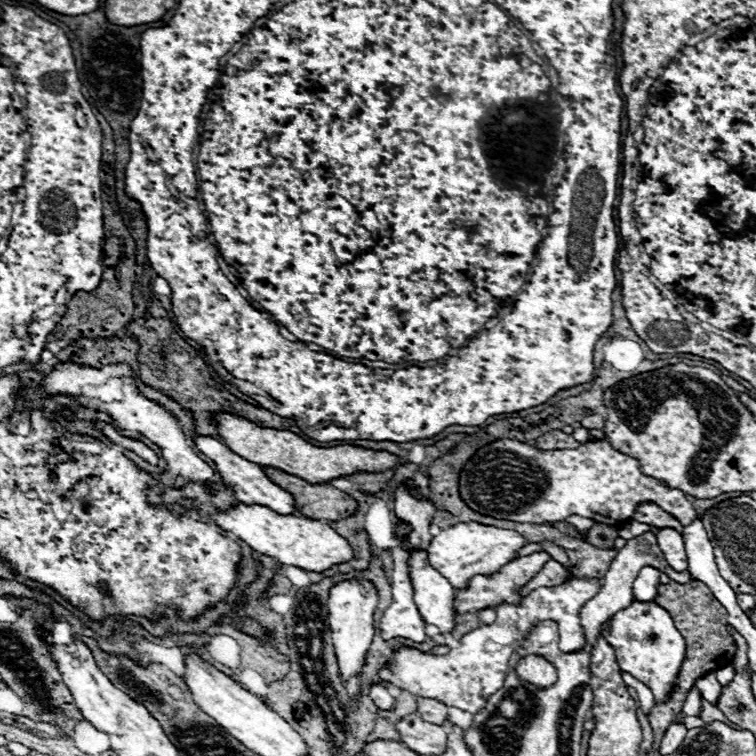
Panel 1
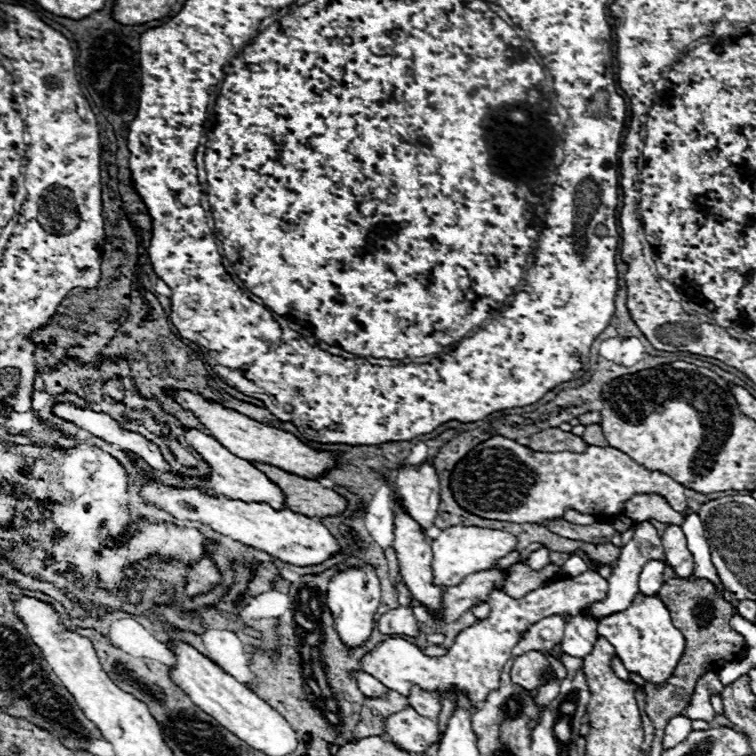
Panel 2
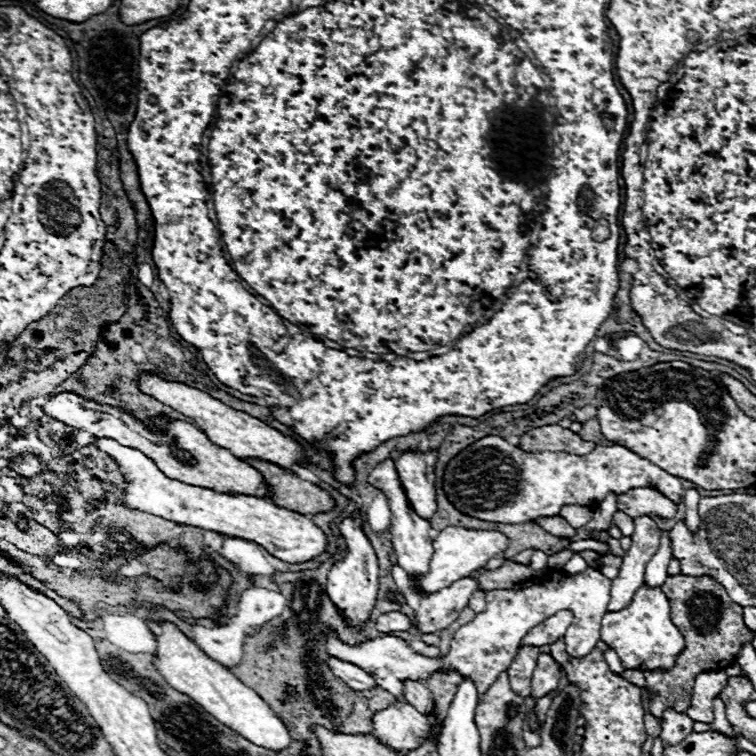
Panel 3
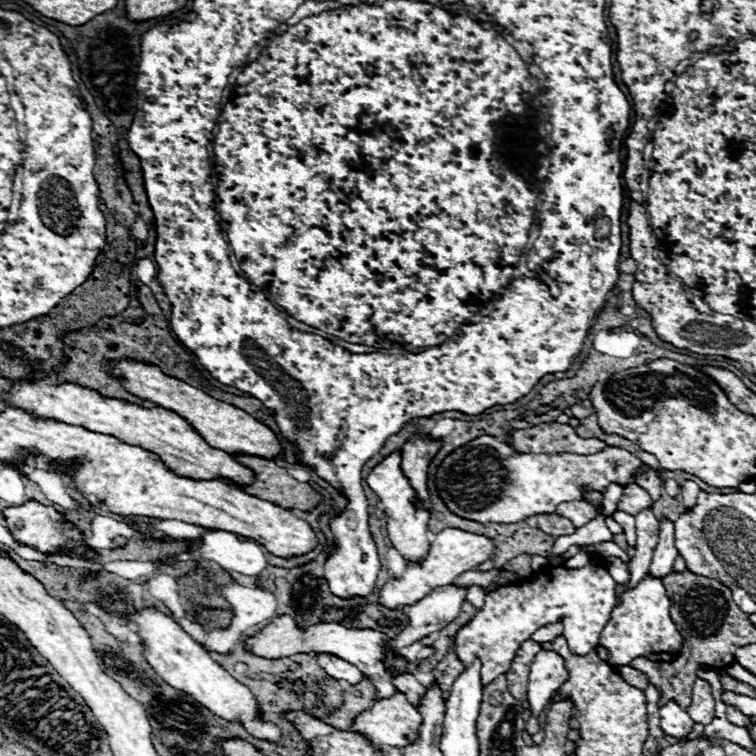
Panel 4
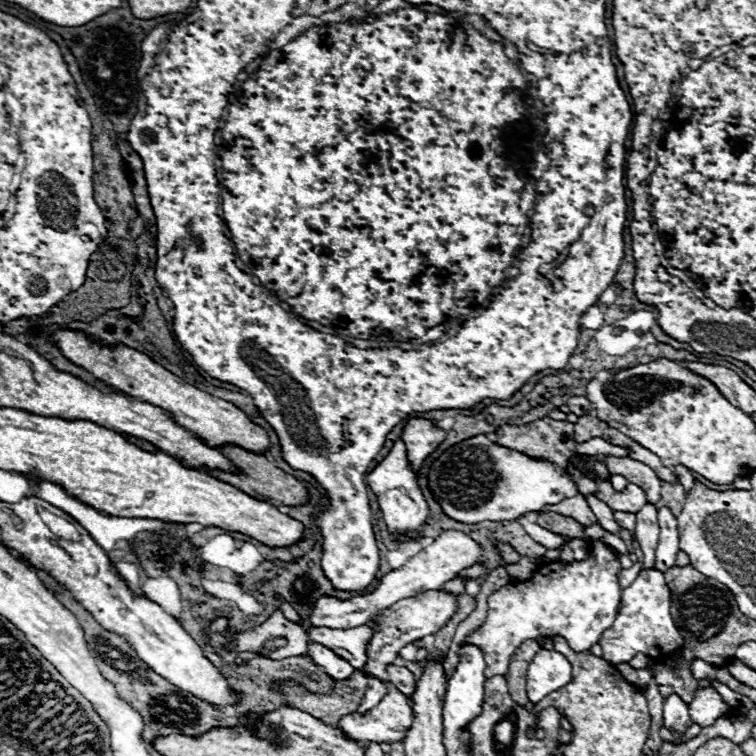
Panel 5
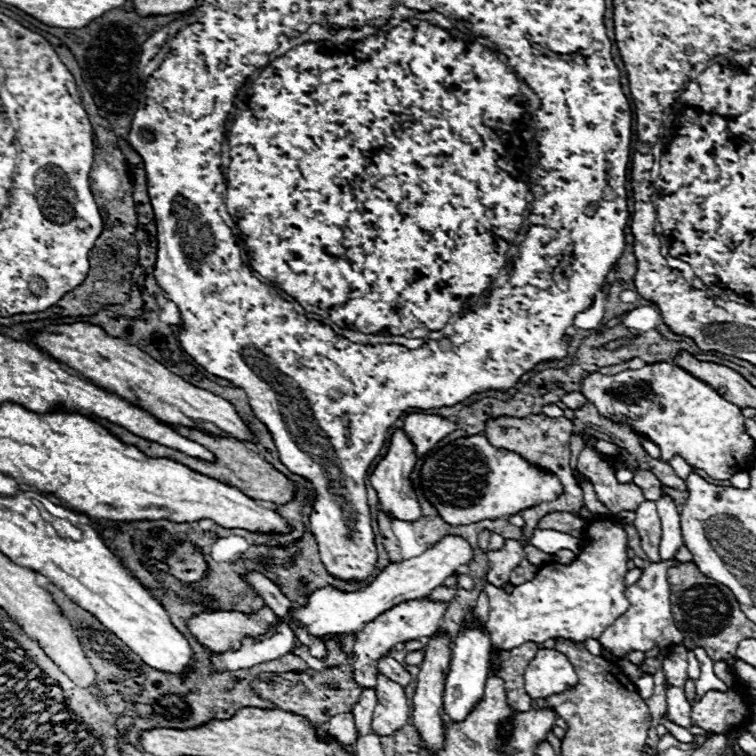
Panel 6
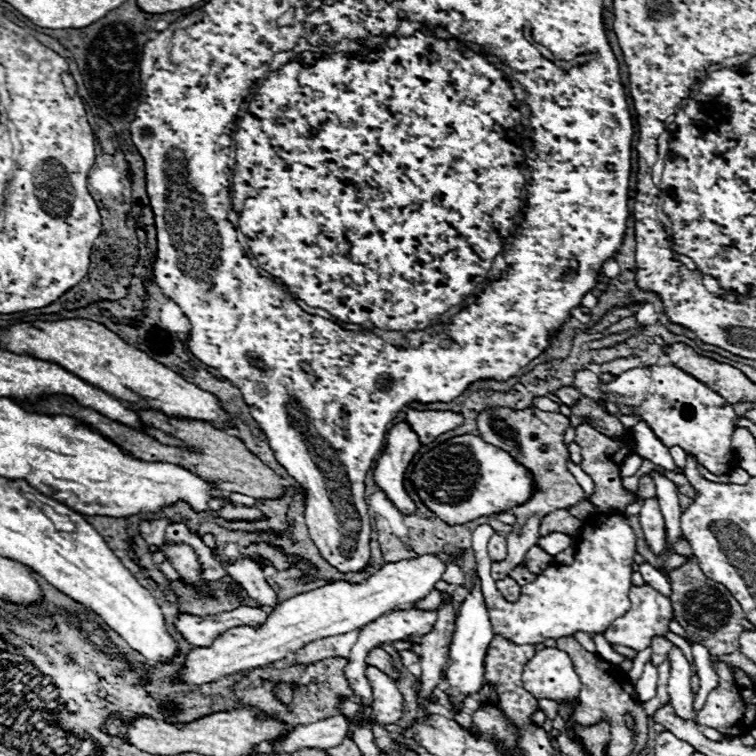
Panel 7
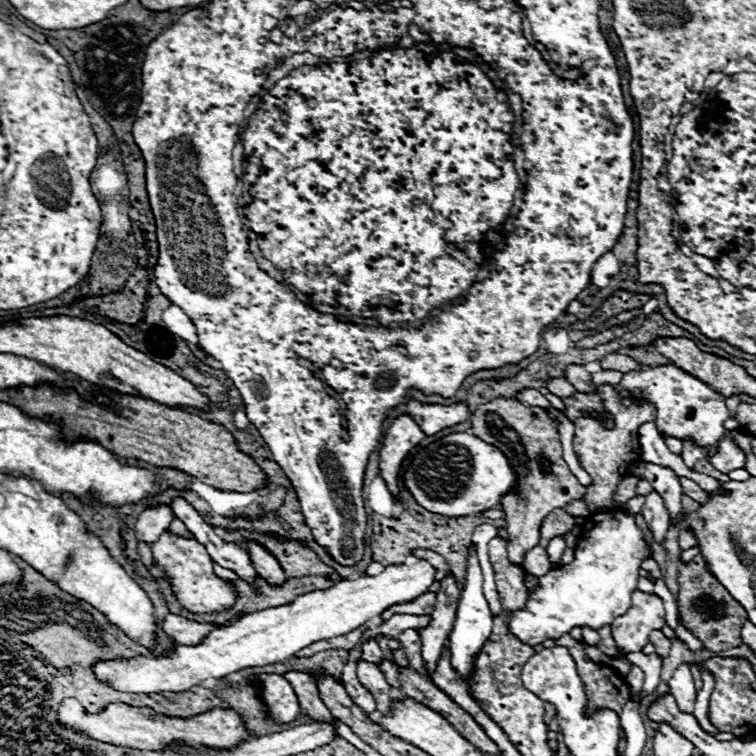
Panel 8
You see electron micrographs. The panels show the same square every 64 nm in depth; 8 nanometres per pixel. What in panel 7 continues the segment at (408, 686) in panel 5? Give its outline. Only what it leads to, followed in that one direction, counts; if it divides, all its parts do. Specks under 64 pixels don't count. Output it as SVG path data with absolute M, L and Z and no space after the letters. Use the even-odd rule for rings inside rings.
M374 648L372 654L368 656L368 662L372 666L376 666L378 670L382 670L384 674L388 674L392 680L398 680L400 678L400 672L394 668L394 662L392 662L390 654L386 654L382 648Z

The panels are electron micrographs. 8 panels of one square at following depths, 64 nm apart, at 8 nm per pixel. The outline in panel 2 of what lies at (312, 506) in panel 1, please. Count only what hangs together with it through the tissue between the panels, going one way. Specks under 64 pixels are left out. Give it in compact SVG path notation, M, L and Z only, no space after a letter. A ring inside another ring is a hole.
M256 462L254 464L260 472L264 472L274 484L282 488L286 494L286 508L310 518L328 518L338 516L346 510L348 502L344 496L334 492L332 488L322 486L320 482L300 478L296 474L288 474L280 468L274 468L270 464Z

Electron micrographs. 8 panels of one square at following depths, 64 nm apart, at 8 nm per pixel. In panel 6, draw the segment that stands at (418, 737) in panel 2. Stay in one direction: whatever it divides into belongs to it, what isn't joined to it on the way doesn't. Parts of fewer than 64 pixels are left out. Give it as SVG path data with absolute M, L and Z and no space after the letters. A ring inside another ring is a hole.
M384 674L378 676L376 694L378 694L378 704L370 728L378 736L392 736L396 730L408 724L410 718L408 698L404 690L396 682L388 680ZM351 712L338 714L334 720L320 724L320 732L326 736L332 736L344 744L354 744L356 742L356 722Z

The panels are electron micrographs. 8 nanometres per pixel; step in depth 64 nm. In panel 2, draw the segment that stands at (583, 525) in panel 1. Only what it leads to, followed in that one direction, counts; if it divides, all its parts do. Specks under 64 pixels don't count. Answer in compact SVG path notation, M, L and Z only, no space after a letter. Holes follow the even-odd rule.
M568 512L568 514L564 514L564 520L578 524L578 526L590 526L596 522L596 518L588 516L588 514L580 514L580 512Z

